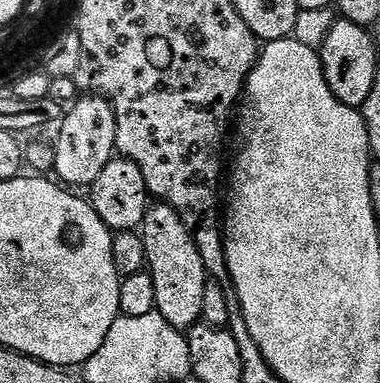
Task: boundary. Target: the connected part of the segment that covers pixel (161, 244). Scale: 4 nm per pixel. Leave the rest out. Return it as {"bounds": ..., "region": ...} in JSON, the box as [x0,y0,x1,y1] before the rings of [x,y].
{"bounds":[140,203,208,331],"region":[[[154,203],[147,208],[140,232],[146,252],[146,269],[156,286],[155,310],[172,327],[188,331],[202,321],[204,287],[208,280],[204,259],[190,234],[190,226],[185,225],[172,206]]]}

